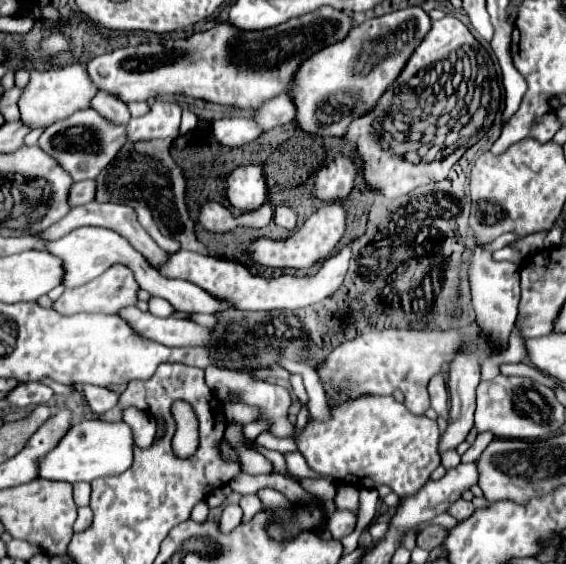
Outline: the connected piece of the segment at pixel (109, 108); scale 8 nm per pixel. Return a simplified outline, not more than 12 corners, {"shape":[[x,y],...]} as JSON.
{"shape":[[99,91],[91,107],[109,121],[127,123],[129,109],[119,97]]}

